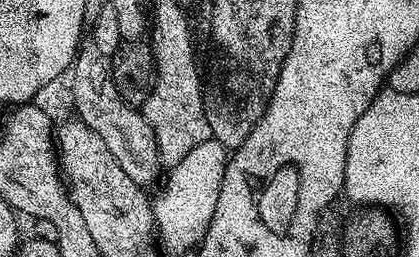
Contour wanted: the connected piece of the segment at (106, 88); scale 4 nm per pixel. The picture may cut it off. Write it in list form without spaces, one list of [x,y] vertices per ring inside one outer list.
[[[90,40],[84,41],[75,51],[75,61],[71,64],[69,79],[71,78],[71,102],[75,105],[78,121],[85,123],[101,140],[105,140],[105,148],[113,152],[113,160],[121,164],[125,176],[133,180],[138,186],[149,188],[155,183],[161,163],[159,149],[153,128],[147,118],[136,107],[130,106],[117,92],[115,73],[111,67],[112,59],[100,52],[97,44]]]

